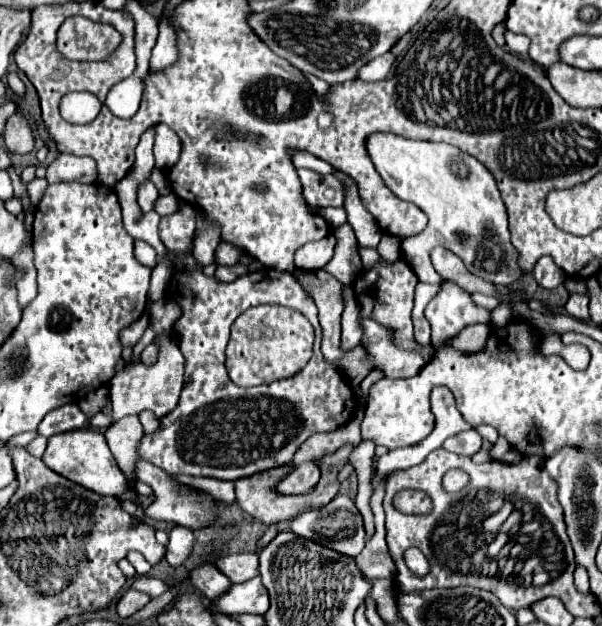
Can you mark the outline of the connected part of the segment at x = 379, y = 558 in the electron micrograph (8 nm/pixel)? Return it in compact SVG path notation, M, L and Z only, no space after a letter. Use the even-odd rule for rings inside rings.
M373 496L372 512L376 529L375 536L365 544L363 552L355 558L355 564L361 568L363 576L367 576L369 582L375 578L391 578L395 572L395 564L389 558L389 550L385 544L385 513L382 502L381 496L375 496L375 498ZM376 501L378 504L374 503Z

